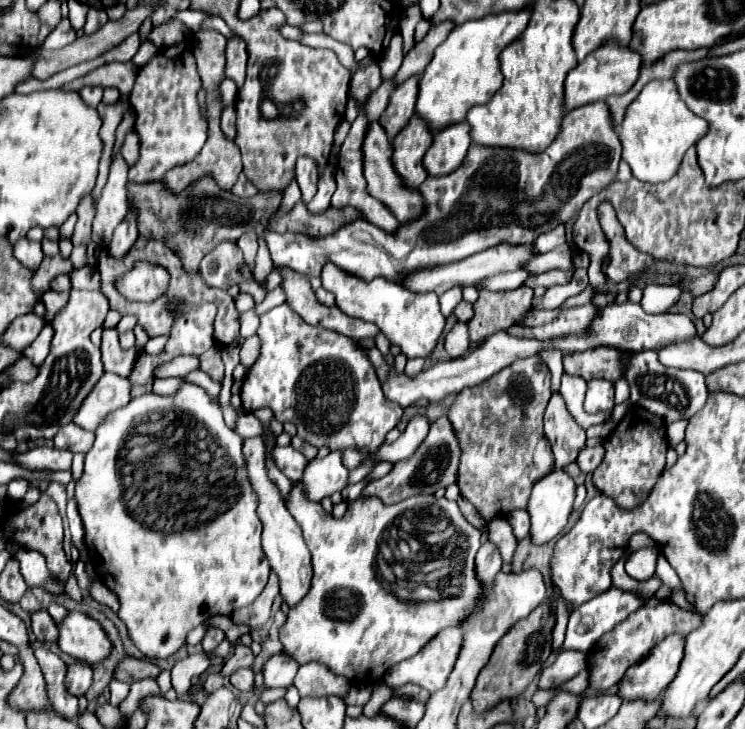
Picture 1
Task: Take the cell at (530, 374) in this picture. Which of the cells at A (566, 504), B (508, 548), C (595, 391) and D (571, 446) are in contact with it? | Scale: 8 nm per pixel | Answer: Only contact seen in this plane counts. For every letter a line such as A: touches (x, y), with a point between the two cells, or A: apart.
A: touches (533, 487)
B: touches (496, 516)
C: apart
D: touches (545, 433)

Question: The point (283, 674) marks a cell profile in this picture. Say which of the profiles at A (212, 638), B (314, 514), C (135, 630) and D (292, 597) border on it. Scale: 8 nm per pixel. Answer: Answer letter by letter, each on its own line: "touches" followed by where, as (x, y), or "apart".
A: apart
B: touches (291, 656)
C: apart
D: apart

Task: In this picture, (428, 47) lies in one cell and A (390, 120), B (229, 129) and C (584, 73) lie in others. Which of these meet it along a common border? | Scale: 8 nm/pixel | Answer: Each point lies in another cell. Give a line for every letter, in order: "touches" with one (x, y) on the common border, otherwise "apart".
A: touches (405, 80)
B: apart
C: apart

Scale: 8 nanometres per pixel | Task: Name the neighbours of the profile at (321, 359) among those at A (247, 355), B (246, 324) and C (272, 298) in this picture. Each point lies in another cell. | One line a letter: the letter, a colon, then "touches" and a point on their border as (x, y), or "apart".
A: touches (258, 351)
B: touches (259, 325)
C: touches (272, 308)

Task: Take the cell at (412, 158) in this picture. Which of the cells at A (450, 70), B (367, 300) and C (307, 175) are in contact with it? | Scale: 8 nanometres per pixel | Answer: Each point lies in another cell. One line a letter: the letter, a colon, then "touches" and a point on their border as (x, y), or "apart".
A: touches (426, 123)
B: apart
C: apart

